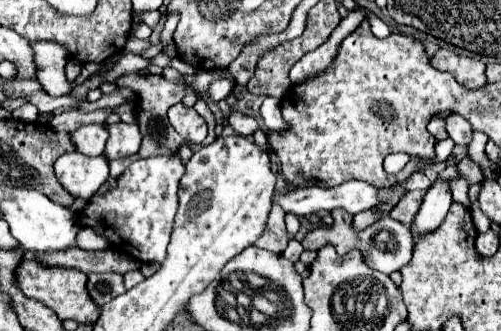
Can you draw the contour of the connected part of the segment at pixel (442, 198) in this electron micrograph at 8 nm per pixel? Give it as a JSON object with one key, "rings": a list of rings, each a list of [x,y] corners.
{"rings":[[[434,181],[434,185],[428,189],[422,201],[422,207],[418,209],[410,225],[414,243],[418,241],[418,237],[428,235],[442,225],[442,219],[446,217],[450,205],[452,205],[452,193],[448,187],[448,181]]]}

